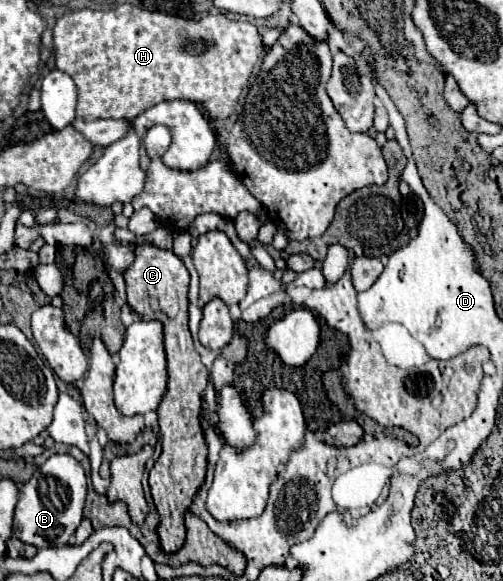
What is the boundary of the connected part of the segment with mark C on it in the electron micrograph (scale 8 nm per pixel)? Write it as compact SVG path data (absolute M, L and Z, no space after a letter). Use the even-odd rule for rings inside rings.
M147 243L139 245L137 257L133 265L123 273L127 283L127 301L131 309L135 309L143 319L157 319L163 323L165 335L165 353L167 353L167 393L157 409L159 427L161 427L161 443L163 453L155 467L149 473L149 487L161 517L157 535L161 541L161 549L165 553L177 553L185 541L185 513L205 481L207 469L207 445L199 427L199 411L201 411L201 395L207 387L209 371L201 361L201 355L193 347L191 331L189 331L189 273L179 257L173 251L163 251L151 247Z

